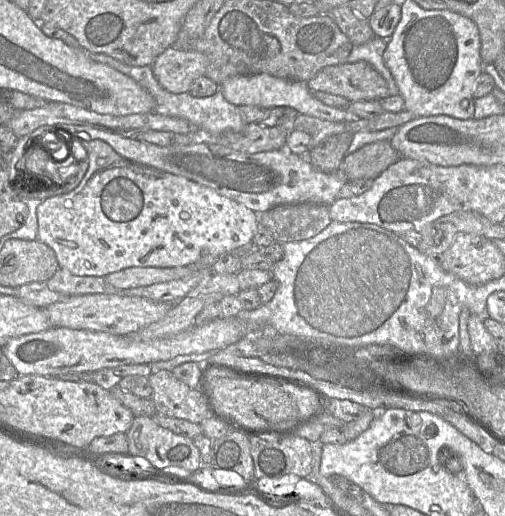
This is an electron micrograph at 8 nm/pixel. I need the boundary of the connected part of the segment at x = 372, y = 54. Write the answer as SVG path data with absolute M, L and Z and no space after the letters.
M374 36L370 41L362 45L353 45L347 58L347 63L366 61L371 64L385 79L390 96L399 94L399 89L389 69L383 61L383 53L391 38Z

